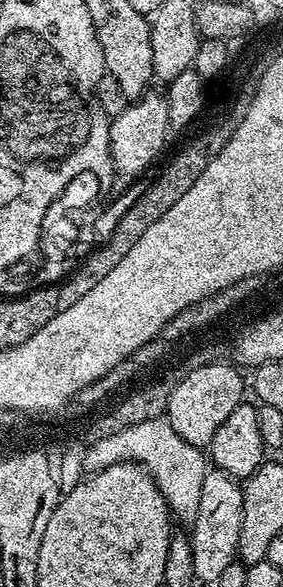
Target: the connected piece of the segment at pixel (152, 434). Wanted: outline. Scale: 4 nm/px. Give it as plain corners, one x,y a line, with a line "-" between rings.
161,416
126,427
116,434
91,443
86,450
84,469
89,473
98,472
106,466
121,463
140,463
147,467
156,480
160,493
166,498
169,511
184,526
191,526
197,518
199,499
202,498
203,479
208,471
205,453
186,442

